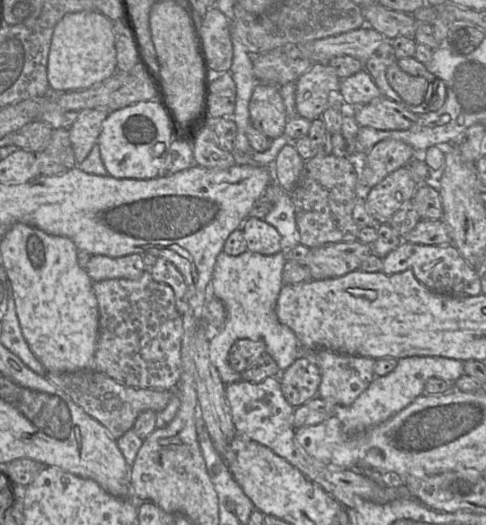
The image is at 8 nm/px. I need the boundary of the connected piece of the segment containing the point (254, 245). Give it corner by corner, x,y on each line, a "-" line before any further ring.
247,218
241,226
247,251
262,255
273,255
281,249
281,236
276,228
263,219

